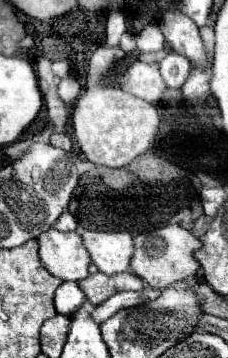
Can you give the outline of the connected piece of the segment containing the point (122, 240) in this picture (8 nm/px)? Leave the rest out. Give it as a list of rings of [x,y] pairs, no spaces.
[[[86,230],[82,238],[92,262],[100,272],[120,274],[130,268],[130,258],[134,254],[134,238],[130,232]]]

